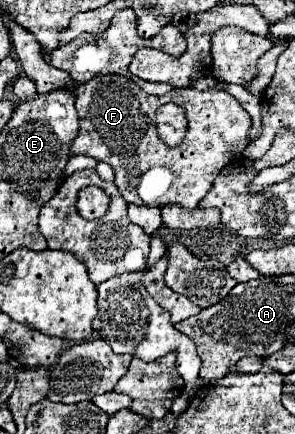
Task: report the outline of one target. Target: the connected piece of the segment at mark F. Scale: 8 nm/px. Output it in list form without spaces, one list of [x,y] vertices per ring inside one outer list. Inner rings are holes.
[[[104,75],[78,85],[76,111],[80,117],[80,135],[72,141],[72,153],[110,163],[120,195],[134,205],[164,207],[174,203],[194,209],[210,191],[216,175],[232,161],[234,153],[240,155],[248,145],[250,115],[222,89],[198,91],[184,87],[156,97],[144,93],[128,77]],[[166,103],[184,107],[188,119],[186,135],[175,147],[162,143],[156,131],[156,109]]]

